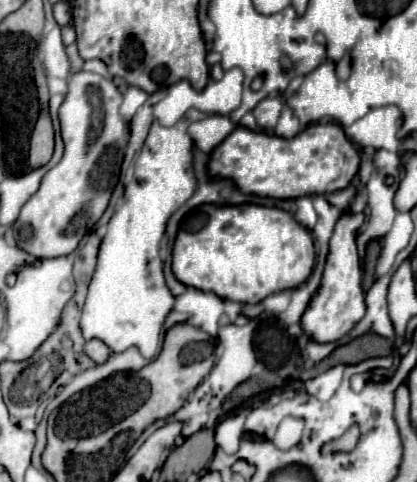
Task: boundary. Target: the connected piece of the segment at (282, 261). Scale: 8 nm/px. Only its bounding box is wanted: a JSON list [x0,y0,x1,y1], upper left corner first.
[172,205,314,303]

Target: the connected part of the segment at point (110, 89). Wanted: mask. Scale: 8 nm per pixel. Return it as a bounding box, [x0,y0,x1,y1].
[12,71,130,259]

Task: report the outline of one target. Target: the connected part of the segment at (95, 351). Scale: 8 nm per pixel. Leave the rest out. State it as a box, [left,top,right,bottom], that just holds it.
[84,339,110,363]

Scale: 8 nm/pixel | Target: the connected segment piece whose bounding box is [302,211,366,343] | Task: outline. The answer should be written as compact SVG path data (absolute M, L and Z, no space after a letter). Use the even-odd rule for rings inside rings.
M346 211L336 221L334 233L330 237L330 251L324 267L324 277L318 293L312 297L304 317L302 327L308 337L318 343L330 343L344 337L366 313L364 291L362 291L362 269L360 269L360 255L356 247L356 233L364 223L364 213Z

